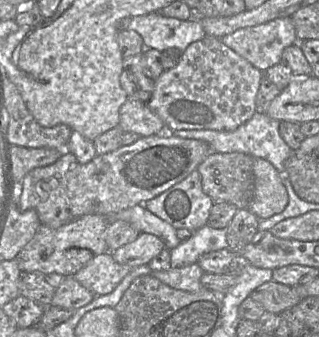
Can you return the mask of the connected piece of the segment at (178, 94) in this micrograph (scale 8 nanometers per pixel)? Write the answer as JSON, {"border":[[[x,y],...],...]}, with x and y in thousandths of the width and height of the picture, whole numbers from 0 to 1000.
{"border":[[[643,110],[599,128],[561,187],[486,237],[461,312],[514,362],[517,392],[727,389],[803,332],[799,297],[821,226],[821,211],[715,142],[693,116]]]}

